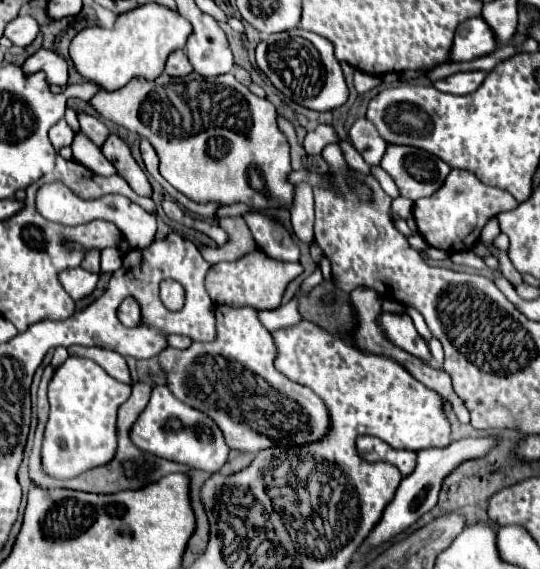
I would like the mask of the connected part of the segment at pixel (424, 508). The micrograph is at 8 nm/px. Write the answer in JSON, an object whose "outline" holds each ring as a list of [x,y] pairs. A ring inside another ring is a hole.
{"outline":[[[487,435],[487,437],[465,437],[465,439],[459,439],[459,441],[451,441],[447,447],[429,447],[429,449],[417,451],[417,467],[415,467],[415,471],[411,475],[403,477],[401,487],[397,489],[393,501],[385,507],[381,521],[375,525],[375,529],[365,539],[365,549],[367,551],[377,549],[379,545],[387,543],[395,535],[399,535],[405,529],[409,529],[421,515],[425,515],[427,511],[431,511],[437,505],[439,491],[441,491],[441,485],[443,485],[447,475],[451,475],[463,461],[485,457],[495,445],[497,445],[495,437]]]}

